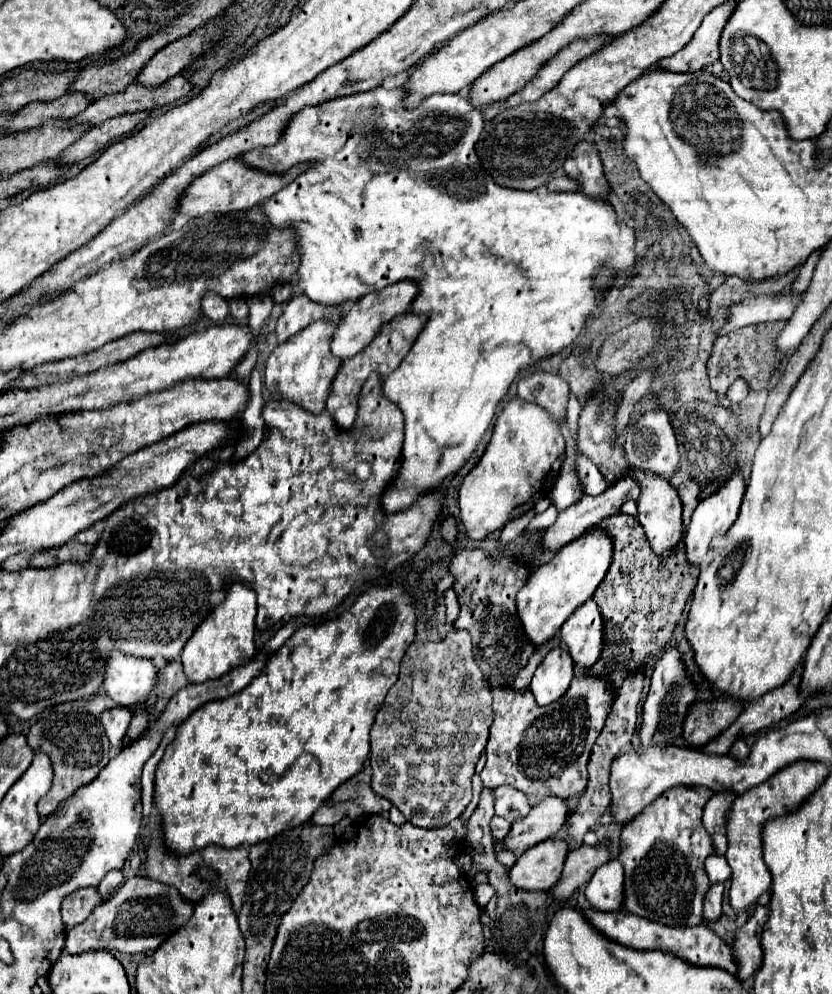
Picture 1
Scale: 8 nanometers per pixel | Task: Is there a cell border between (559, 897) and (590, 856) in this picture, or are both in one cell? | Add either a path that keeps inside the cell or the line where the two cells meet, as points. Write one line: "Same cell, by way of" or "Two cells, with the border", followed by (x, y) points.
Same cell, by way of (588, 866)

